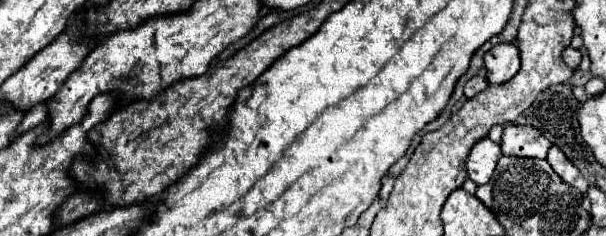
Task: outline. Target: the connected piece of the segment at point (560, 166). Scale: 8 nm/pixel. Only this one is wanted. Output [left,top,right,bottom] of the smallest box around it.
[547,147,589,193]

